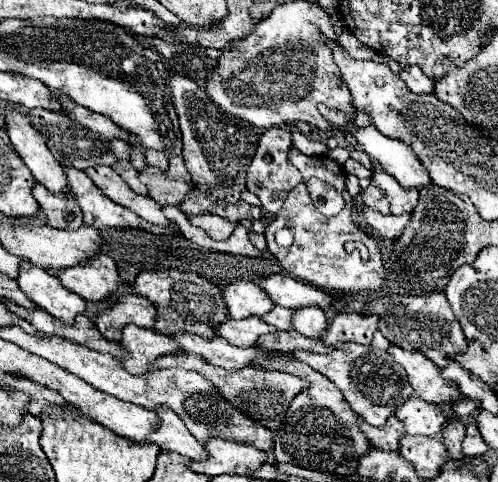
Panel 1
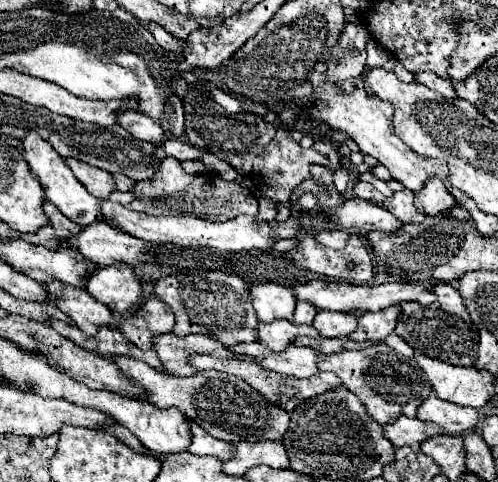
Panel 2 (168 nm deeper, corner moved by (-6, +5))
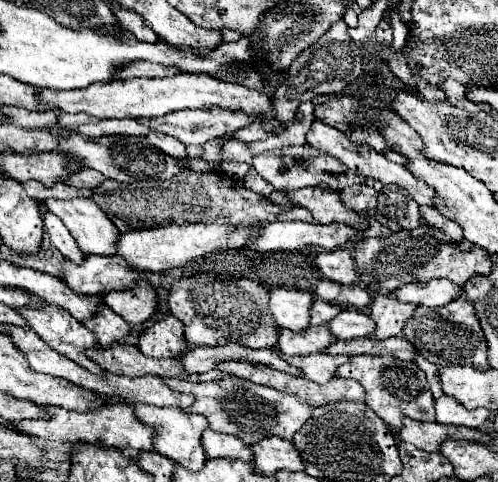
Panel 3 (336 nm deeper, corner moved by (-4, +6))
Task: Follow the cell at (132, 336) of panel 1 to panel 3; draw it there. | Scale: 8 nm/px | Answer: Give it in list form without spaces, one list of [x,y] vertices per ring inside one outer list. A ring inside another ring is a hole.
[[[228,342],[226,346],[196,346],[196,348],[188,348],[188,350],[182,352],[180,360],[182,360],[182,366],[184,366],[184,370],[188,374],[208,372],[218,362],[224,362],[224,360],[240,360],[240,362],[252,362],[252,364],[278,368],[282,372],[300,376],[298,370],[294,370],[294,366],[290,366],[280,356],[276,356],[274,350],[268,350],[268,348],[252,350],[252,348],[240,346],[236,342]]]

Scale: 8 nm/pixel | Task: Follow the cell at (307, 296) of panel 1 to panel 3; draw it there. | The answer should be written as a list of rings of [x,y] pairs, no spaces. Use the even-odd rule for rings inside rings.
[[[430,280],[430,282],[410,282],[400,288],[396,288],[390,296],[402,302],[412,302],[416,306],[430,306],[438,308],[446,302],[462,296],[462,288],[454,286],[446,280]]]

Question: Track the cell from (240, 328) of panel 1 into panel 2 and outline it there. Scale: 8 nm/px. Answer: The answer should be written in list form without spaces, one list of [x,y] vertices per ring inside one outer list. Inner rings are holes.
[[[284,319],[274,321],[274,323],[260,323],[258,335],[260,335],[260,343],[264,343],[266,347],[270,347],[276,353],[288,349],[288,345],[292,345],[296,337],[322,339],[320,333],[312,325],[296,325],[296,323],[284,321]]]

